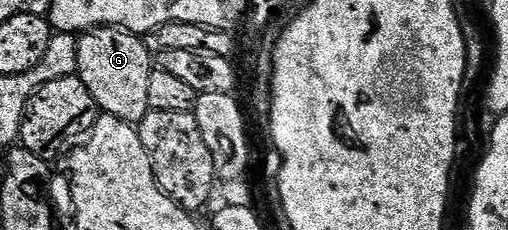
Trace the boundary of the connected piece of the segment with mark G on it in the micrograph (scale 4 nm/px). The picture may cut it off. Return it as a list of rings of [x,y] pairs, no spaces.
[[[103,27],[89,29],[78,39],[80,59],[77,76],[88,87],[92,99],[107,117],[137,123],[151,112],[148,103],[148,79],[152,68],[152,55],[146,50],[141,36],[127,33],[124,29]]]

